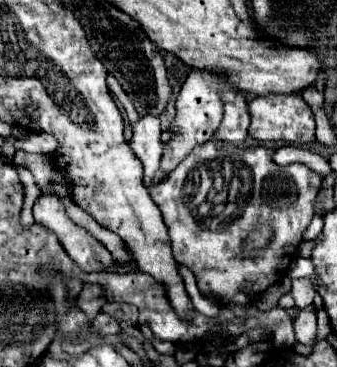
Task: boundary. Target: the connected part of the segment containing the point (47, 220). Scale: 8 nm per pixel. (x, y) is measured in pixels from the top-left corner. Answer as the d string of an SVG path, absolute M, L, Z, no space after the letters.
M41 195L33 205L33 217L35 223L41 223L59 237L59 243L67 255L79 265L83 273L99 271L101 267L109 267L109 263L113 263L111 253L93 235L89 235L65 215L65 207L57 197Z

